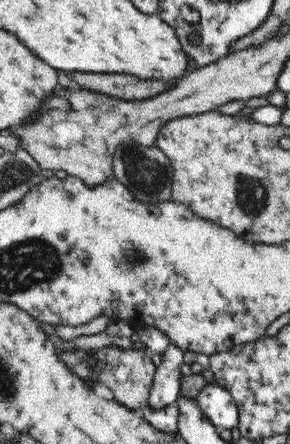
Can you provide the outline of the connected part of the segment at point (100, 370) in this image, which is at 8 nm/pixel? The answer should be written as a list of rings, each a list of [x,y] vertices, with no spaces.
[[[107,345],[95,350],[87,350],[89,376],[84,378],[90,384],[104,384],[113,392],[113,400],[129,410],[140,412],[148,406],[148,398],[154,381],[156,366],[151,357],[145,355],[145,349],[123,349],[116,345]]]

